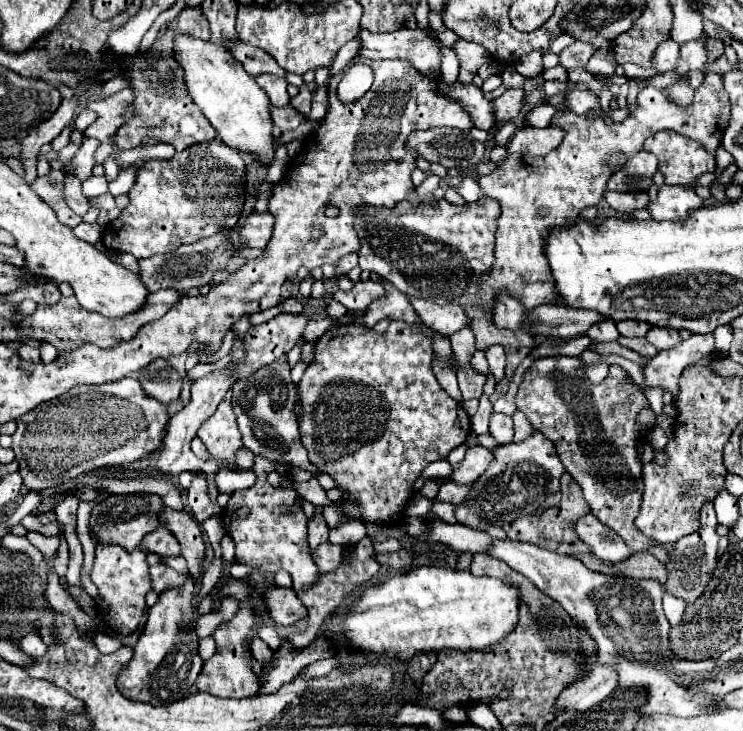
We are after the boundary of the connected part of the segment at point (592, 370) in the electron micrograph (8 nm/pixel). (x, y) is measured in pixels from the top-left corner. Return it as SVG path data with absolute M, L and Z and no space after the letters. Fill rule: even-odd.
M604 363L586 365L586 373L590 375L590 381L596 381L596 383L600 383L606 377L606 371L608 371L608 365L604 365Z

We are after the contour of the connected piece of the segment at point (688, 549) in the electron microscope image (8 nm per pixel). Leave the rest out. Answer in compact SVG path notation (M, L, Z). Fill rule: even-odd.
M698 531L694 535L682 537L678 541L678 547L668 553L670 561L666 563L666 567L670 567L670 583L666 583L666 589L676 595L682 597L686 603L692 603L692 599L696 599L702 589L708 585L710 581L710 573L716 569L716 557L718 557L718 533L716 531Z

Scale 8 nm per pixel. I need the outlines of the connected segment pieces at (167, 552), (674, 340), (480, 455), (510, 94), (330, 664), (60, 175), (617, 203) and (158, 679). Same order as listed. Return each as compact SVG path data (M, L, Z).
M158 527L158 531L152 531L150 535L146 535L146 539L142 539L140 547L146 547L150 553L158 553L162 557L182 555L178 539L166 527Z
M653 326L652 329L648 331L646 339L648 339L658 351L662 351L662 349L670 349L670 347L674 347L674 345L678 345L678 343L682 341L680 335L678 335L678 331L674 331L672 327L658 326Z
M470 447L466 451L466 457L452 467L452 473L448 479L452 479L458 485L466 485L466 483L474 483L488 467L488 463L492 461L492 455L488 449L484 447Z
M506 91L506 95L494 99L494 109L496 109L498 123L518 119L524 111L522 101L524 101L524 91Z
M324 659L318 663L312 663L312 667L308 667L306 671L302 671L306 677L324 677L328 675L332 669L338 667L338 659Z
M50 169L48 175L38 177L34 181L32 189L40 195L40 199L44 199L54 209L54 213L58 215L58 219L62 223L66 223L68 227L74 229L82 221L82 217L76 215L64 201L64 177L66 177L64 171Z
M608 191L608 193L606 193L606 203L608 203L616 213L620 213L622 217L630 217L634 211L646 209L646 205L648 205L648 193L626 195L626 193Z
M188 581L182 591L168 589L160 593L160 601L148 609L148 621L134 647L134 657L118 675L118 691L126 699L160 707L192 693L204 665L198 655L198 637L194 635L194 619L200 617L192 603L194 587L194 581Z

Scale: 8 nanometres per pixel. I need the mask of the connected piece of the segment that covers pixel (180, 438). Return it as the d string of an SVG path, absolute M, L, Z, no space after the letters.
M236 339L234 345L232 345L232 349L230 349L230 363L228 363L224 369L220 369L220 371L212 371L212 373L200 377L200 379L192 385L192 401L190 401L188 407L184 407L184 409L178 411L176 415L172 415L170 427L168 427L168 433L166 433L166 451L162 451L162 455L158 455L156 461L154 461L154 465L156 465L156 469L158 469L160 473L164 473L164 475L178 475L178 473L182 473L182 471L202 469L202 471L206 471L208 479L214 481L214 473L216 473L216 469L218 469L218 463L214 463L214 461L202 461L200 457L196 457L196 455L192 453L192 449L190 449L190 441L196 437L196 431L198 431L198 427L202 425L202 421L206 421L206 419L216 411L218 403L224 399L226 391L232 387L232 383L234 383L234 379L236 379L234 367L236 367L238 363L242 363L244 359L246 359L244 343L242 343L242 339Z

